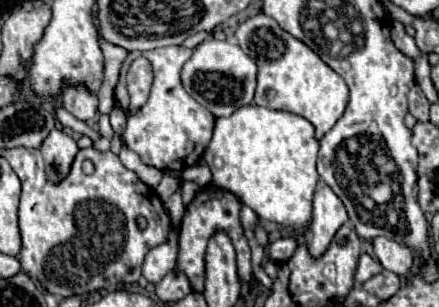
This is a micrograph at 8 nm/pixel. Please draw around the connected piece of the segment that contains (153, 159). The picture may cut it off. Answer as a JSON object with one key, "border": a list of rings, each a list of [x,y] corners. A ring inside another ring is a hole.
{"border":[[[184,47],[134,51],[124,61],[122,71],[120,71],[120,81],[116,85],[116,99],[120,101],[122,107],[128,107],[126,73],[128,73],[130,63],[136,57],[146,57],[152,63],[154,81],[152,81],[150,97],[138,113],[128,113],[128,125],[122,137],[128,149],[138,153],[146,165],[152,165],[162,171],[168,171],[168,169],[182,171],[188,167],[188,163],[196,163],[200,155],[204,153],[204,147],[210,143],[212,129],[214,129],[214,115],[206,107],[202,107],[198,101],[194,101],[180,83],[180,69],[188,61],[190,55],[192,55],[192,49],[184,49]]]}

